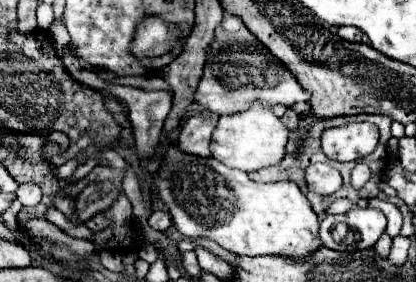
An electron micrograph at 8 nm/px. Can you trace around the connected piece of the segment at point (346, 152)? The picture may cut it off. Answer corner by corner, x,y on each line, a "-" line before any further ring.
347,124
343,128
325,130
321,136
323,152
337,162
355,162
375,150
379,130
373,124

